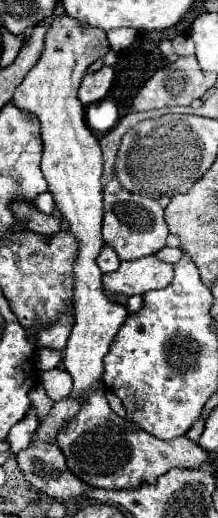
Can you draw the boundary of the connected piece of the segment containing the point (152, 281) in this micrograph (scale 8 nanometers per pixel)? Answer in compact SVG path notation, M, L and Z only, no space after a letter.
M157 256L121 262L115 272L103 274L103 292L115 296L135 296L149 290L165 288L173 280L173 266L161 262Z

